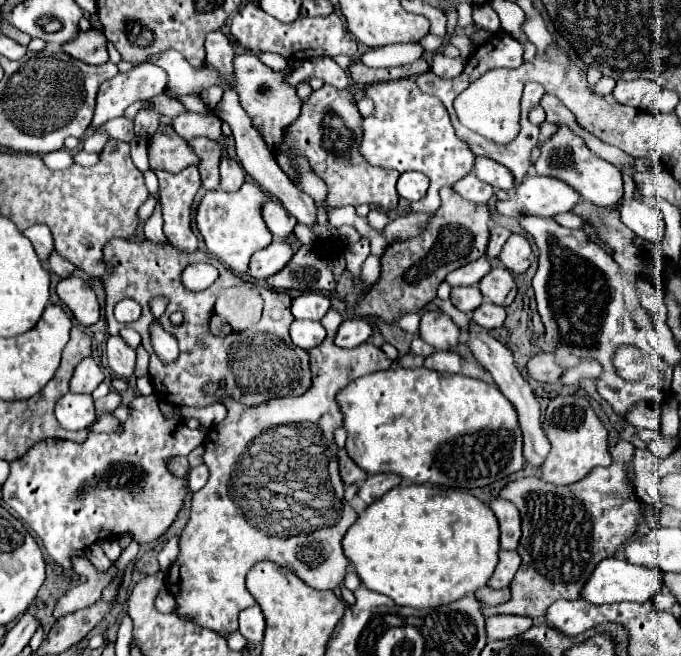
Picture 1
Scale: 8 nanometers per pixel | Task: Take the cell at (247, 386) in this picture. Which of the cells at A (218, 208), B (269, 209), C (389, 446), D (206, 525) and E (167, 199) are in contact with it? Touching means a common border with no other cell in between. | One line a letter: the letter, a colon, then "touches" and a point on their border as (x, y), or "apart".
A: touches (223, 263)
B: apart
C: apart
D: touches (277, 396)
E: touches (181, 249)

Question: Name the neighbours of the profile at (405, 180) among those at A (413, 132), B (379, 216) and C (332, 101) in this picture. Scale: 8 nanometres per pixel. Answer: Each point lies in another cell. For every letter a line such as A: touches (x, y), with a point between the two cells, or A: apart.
A: touches (421, 173)
B: apart
C: touches (395, 185)

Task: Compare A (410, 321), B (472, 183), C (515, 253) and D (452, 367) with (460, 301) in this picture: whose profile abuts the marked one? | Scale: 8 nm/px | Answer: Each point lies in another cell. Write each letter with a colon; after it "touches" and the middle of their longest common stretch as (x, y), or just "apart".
A: apart
B: apart
C: apart
D: apart

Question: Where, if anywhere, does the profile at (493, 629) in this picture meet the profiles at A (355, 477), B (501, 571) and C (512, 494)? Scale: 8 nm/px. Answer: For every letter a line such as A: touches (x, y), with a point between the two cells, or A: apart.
A: apart
B: apart
C: touches (513, 614)

